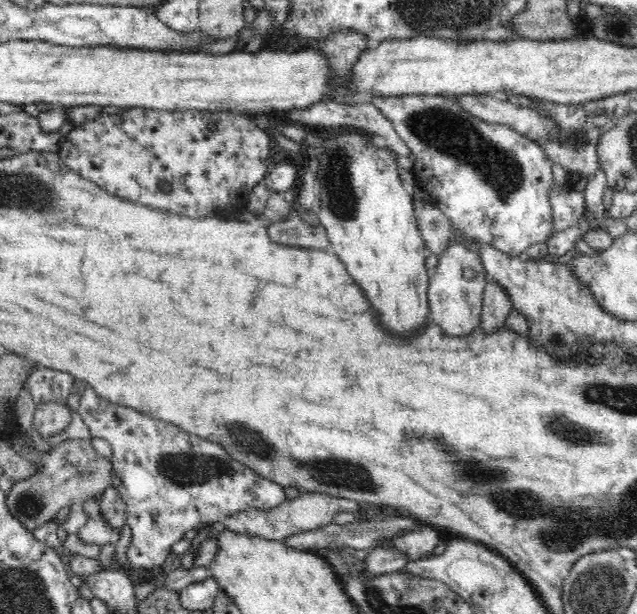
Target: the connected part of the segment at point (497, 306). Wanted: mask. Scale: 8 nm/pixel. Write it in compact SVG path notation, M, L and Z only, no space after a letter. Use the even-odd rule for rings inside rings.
M488 281L485 285L483 307L481 311L481 328L486 334L497 333L503 329L508 315L513 311L510 298L495 281Z

